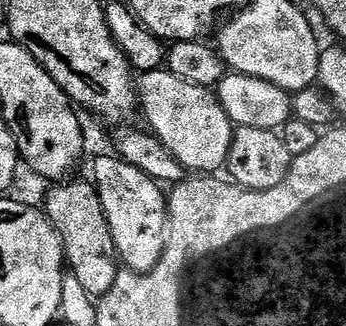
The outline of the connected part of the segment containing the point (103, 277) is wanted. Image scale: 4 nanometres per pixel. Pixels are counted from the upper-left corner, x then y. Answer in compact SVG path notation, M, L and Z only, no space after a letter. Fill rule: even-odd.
M74 181L57 184L49 190L44 204L44 214L61 237L63 256L70 268L70 273L76 277L80 285L84 286L84 289L88 290L91 296L99 299L110 292L112 285L115 284L120 270L120 260L115 249L115 242L112 241L112 233L108 228L107 218L104 216L103 206L100 205L98 191L88 181L86 183L70 182Z

